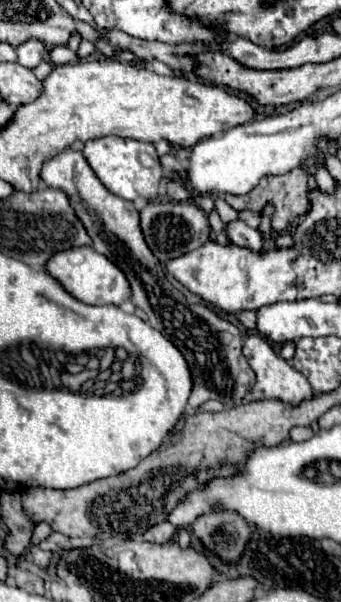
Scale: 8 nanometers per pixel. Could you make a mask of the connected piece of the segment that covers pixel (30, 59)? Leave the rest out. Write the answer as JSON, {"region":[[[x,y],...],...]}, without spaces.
{"region":[[[30,39],[26,43],[22,43],[18,49],[18,63],[22,67],[28,67],[28,69],[36,69],[42,61],[44,61],[44,55],[46,55],[46,47],[44,43],[40,43],[38,39]]]}

